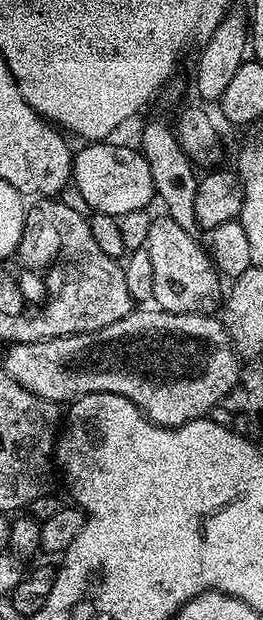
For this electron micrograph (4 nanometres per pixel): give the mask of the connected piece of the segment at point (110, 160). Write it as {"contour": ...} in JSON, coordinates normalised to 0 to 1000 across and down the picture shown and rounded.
{"contour":[[[342,229],[278,247],[274,273],[278,302],[297,302],[319,327],[342,334],[346,344],[376,342],[426,350],[456,350],[502,339],[567,337],[570,321],[593,311],[578,294],[578,274],[555,253],[521,237],[490,239],[479,232],[418,232],[433,229]]]}

